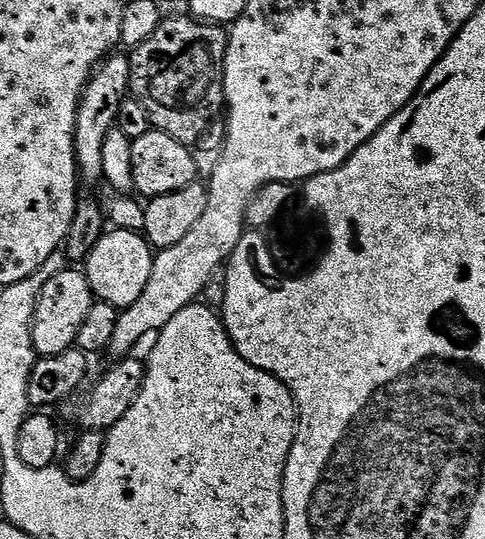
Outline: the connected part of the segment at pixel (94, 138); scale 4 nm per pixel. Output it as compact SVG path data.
M109 54L100 60L92 76L88 79L88 84L84 87L80 95L80 104L76 113L76 136L74 145L76 146L76 166L79 174L84 175L92 183L100 183L103 180L102 149L106 142L107 134L116 127L116 118L120 112L120 107L129 94L128 77L130 75L129 56Z

